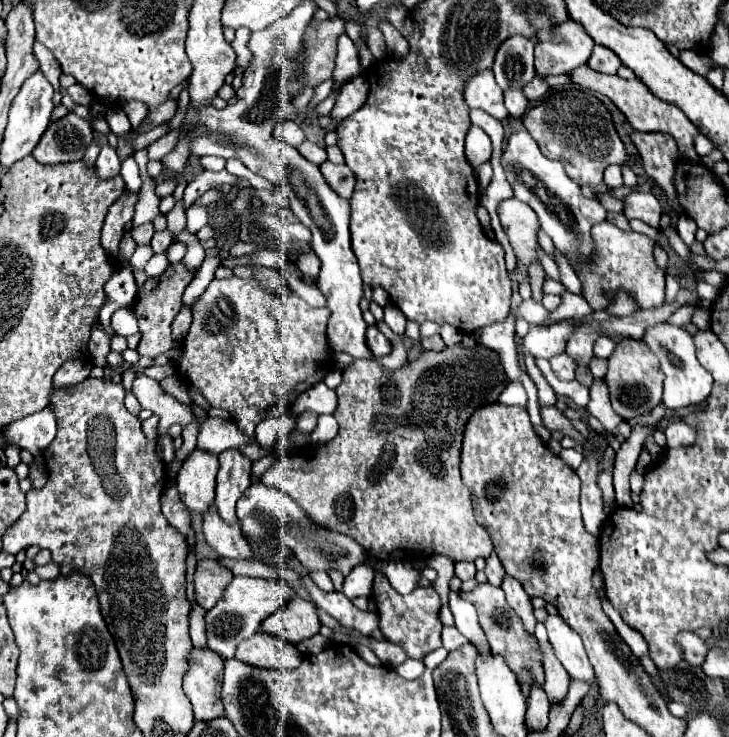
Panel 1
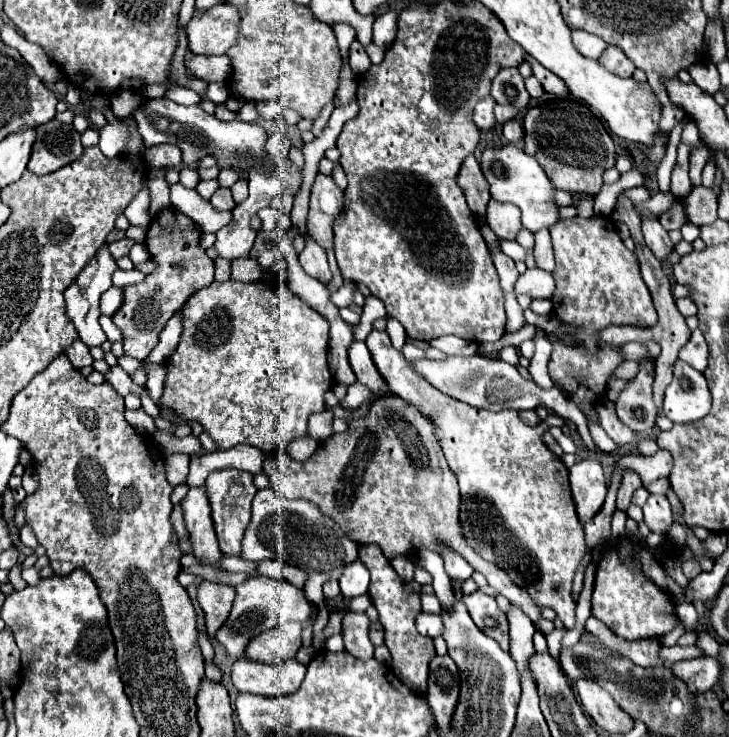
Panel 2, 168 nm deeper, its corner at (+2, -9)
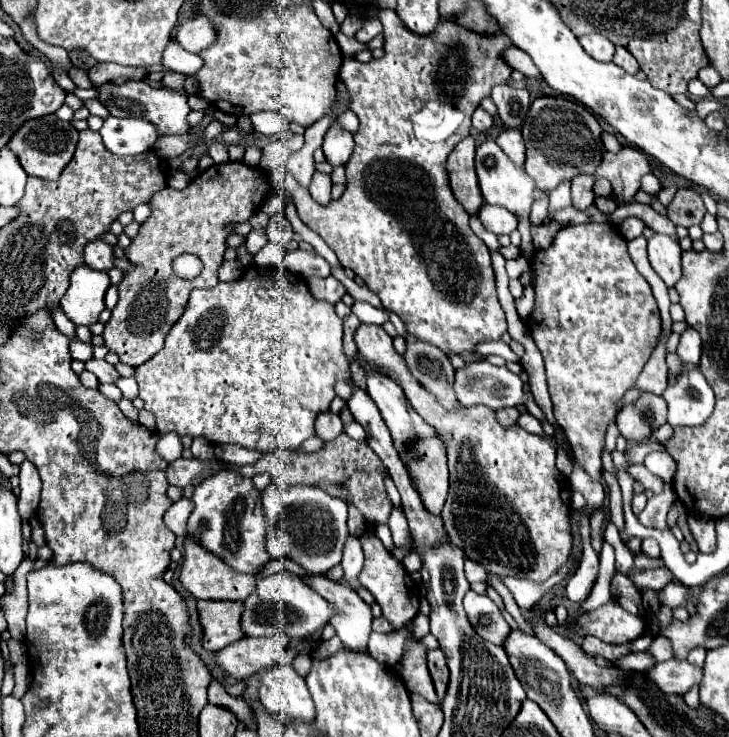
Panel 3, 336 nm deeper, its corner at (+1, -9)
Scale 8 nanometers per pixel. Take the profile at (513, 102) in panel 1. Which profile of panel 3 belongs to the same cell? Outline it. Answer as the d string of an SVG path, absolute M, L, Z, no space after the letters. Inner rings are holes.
M505 129L495 143L503 149L503 153L507 153L507 157L511 157L511 161L515 161L515 165L523 167L525 163L525 145L523 145L523 137L519 129Z

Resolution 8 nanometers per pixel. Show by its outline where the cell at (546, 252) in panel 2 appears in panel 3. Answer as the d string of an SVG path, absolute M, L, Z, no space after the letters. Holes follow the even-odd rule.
M563 181L557 189L549 193L549 211L557 211L571 205L571 181Z

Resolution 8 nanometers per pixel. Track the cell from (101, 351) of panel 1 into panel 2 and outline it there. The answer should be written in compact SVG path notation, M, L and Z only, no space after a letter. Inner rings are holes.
M108 243L102 245L102 249L98 249L98 253L92 257L92 261L88 261L88 265L82 269L82 273L78 275L76 283L72 283L66 291L64 291L64 297L66 297L66 311L68 311L68 317L72 319L76 331L78 331L78 337L88 345L88 347L100 347L104 341L106 341L106 335L98 323L98 317L100 317L100 309L98 309L98 301L100 301L100 295L112 287L112 273L116 271L116 261L114 257L110 255L108 251Z

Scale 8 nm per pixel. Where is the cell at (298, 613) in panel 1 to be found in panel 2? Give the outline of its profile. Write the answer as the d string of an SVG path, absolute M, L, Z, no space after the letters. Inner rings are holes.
M286 623L254 637L246 647L246 657L262 663L292 659L302 647L302 623Z

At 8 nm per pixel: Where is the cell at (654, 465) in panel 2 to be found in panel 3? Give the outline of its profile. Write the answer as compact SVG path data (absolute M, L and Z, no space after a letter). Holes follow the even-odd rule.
M653 451L653 453L649 453L649 455L645 457L645 467L647 467L653 475L661 477L665 483L671 483L671 481L673 481L673 475L675 475L675 471L677 471L673 457L671 457L669 453L665 453L665 451Z

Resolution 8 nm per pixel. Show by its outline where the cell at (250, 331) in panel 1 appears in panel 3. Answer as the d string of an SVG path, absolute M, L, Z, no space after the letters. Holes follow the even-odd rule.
M251 265L245 270L243 277L231 283L219 283L211 289L193 289L187 309L183 317L173 325L165 339L165 347L151 357L147 363L135 367L135 381L139 385L139 397L143 399L143 407L155 415L157 421L157 433L171 433L175 431L179 437L191 435L191 437L205 437L213 445L233 443L241 445L245 449L257 449L257 451L277 451L277 449L299 449L301 443L315 435L315 419L319 413L329 409L329 403L335 399L335 383L339 379L347 379L351 375L349 359L343 353L343 329L341 329L341 317L337 317L335 307L327 301L315 299L309 289L307 281L301 275L283 271L283 269L265 269Z

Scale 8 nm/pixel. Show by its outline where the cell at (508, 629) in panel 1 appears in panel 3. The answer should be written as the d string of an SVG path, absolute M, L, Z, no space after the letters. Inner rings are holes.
M467 591L463 605L469 623L479 633L479 637L495 645L503 645L511 629L503 619L501 611L497 609L497 605L487 595L477 595L475 591Z

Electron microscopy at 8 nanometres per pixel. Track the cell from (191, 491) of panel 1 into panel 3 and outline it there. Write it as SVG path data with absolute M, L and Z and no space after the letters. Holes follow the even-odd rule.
M193 541L185 543L185 559L181 565L179 581L191 593L191 597L197 601L201 601L201 599L207 599L207 601L245 601L251 595L251 591L255 589L255 577L235 573L233 569L229 569L227 563L223 563L219 557L211 557L211 553L207 549L203 549L201 545L195 545Z

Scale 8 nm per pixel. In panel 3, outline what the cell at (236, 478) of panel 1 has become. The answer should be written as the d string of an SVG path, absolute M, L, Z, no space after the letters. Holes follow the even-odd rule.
M219 471L195 487L191 501L195 507L187 521L185 539L203 545L207 551L221 557L221 561L225 561L231 569L259 579L263 567L271 561L271 555L265 549L265 513L261 505L261 491L255 489L253 481L235 471Z

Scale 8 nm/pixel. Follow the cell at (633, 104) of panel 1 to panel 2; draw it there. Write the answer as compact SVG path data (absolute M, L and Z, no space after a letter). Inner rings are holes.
M526 55L526 61L532 65L532 71L534 71L534 77L542 83L542 87L546 89L546 93L550 95L558 95L558 97L566 97L568 95L568 89L566 89L566 83L550 73L548 69L542 69L542 65L538 65L538 61L534 61L530 55Z

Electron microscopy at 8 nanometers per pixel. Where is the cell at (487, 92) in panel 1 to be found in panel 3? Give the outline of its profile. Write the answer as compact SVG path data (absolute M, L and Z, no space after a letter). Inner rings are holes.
M477 107L473 113L473 127L477 131L489 131L491 125L493 125L493 117L487 111L483 111L481 107Z

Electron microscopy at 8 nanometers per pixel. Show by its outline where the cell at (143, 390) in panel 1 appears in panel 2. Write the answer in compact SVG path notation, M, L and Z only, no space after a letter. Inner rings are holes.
M118 365L112 367L104 377L106 377L106 381L108 381L122 397L126 397L126 395L130 395L130 393L134 393L134 395L140 397L142 391L144 391L144 389L142 389L140 385L136 385L136 383L118 367Z

